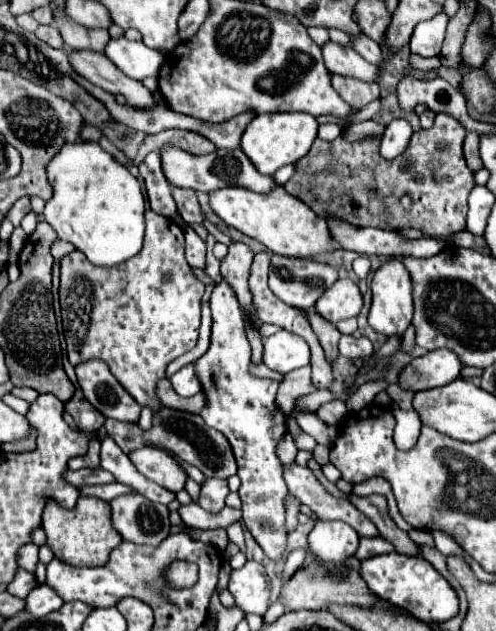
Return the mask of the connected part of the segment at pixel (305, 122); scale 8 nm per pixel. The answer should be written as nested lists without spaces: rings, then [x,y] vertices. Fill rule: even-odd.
[[[277,112],[277,114],[257,114],[245,128],[241,138],[241,150],[255,164],[261,174],[275,174],[281,166],[301,160],[313,140],[317,138],[317,120],[303,112]]]

